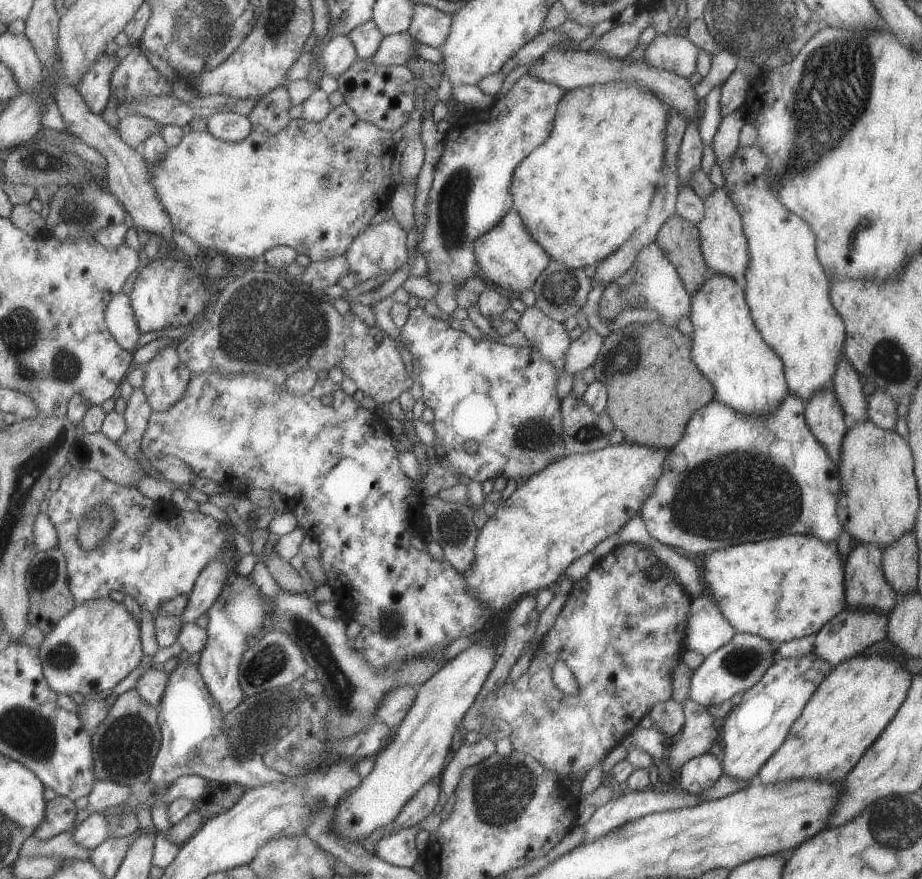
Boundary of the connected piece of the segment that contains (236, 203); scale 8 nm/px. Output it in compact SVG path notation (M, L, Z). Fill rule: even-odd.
M343 102L333 107L327 116L321 120L309 122L299 117L293 119L284 130L273 134L258 133L254 130L241 142L221 140L209 131L189 132L182 137L179 145L169 148L166 156L160 159L160 162L153 169L149 170L152 174L153 184L156 186L167 212L171 215L175 228L185 231L195 242L203 246L206 253L219 252L227 254L227 256L236 256L238 261L243 261L248 258L257 258L271 247L289 247L297 254L304 254L311 261L326 261L344 254L344 250L347 250L351 241L359 234L359 230L368 226L369 220L385 205L386 200L396 190L397 184L391 172L395 151L392 133L357 118L352 108Z

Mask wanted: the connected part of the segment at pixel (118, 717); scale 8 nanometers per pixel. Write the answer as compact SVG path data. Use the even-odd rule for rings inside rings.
M135 688L117 697L105 722L92 736L98 780L128 784L133 789L146 785L151 778L156 758L162 749L164 734L160 711Z

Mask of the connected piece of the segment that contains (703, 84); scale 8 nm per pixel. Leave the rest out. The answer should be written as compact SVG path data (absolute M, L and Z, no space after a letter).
M719 48L711 57L709 72L693 87L697 98L702 98L717 84L722 82L734 71L739 58L729 49Z

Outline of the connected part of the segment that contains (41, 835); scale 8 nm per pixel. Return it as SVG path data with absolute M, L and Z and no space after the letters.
M58 795L47 802L47 806L45 820L38 829L34 830L33 836L39 840L48 841L58 834L77 830L75 822L77 822L79 810L74 800Z

